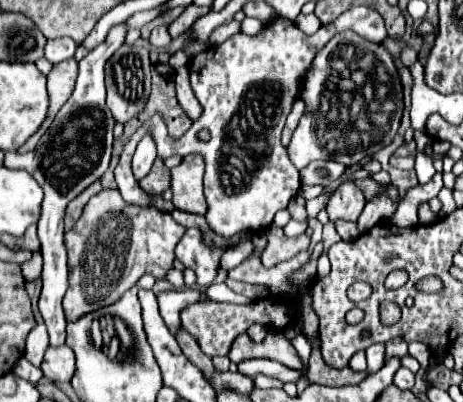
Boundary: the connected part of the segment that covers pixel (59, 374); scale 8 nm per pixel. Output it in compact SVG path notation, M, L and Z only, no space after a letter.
M62 345L62 347L48 347L44 353L44 361L42 361L42 371L44 375L54 381L54 383L62 383L62 381L70 381L70 377L74 375L74 353L70 347Z

